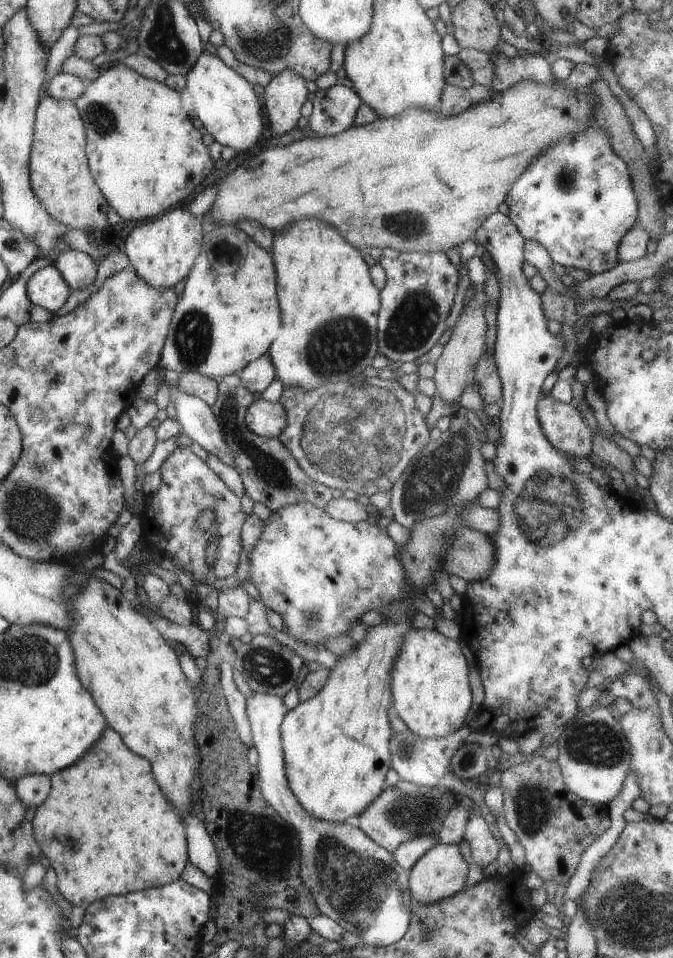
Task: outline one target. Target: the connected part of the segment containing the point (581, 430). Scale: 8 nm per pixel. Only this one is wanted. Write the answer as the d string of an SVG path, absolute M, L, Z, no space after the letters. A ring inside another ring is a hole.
M542 389L536 416L548 442L574 458L592 457L593 434L576 406L556 402L550 391Z

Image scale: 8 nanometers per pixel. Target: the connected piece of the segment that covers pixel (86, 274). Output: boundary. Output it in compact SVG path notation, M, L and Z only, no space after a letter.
M72 249L62 252L53 262L71 290L82 290L96 280L99 263L85 252Z

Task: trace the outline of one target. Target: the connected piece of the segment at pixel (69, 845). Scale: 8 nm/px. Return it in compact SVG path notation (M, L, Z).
M108 728L108 732L104 732L104 736L98 740L98 744L94 744L76 764L72 764L70 768L64 768L56 774L51 774L51 789L48 798L44 800L44 804L40 804L35 810L35 816L32 821L32 830L35 832L36 842L40 845L42 854L48 858L52 868L57 874L58 891L71 905L82 906L87 909L90 904L102 900L106 896L116 896L130 894L136 891L161 887L165 884L180 879L180 874L184 870L184 866L188 864L188 840L185 831L185 819L180 820L180 816L170 808L170 804L166 802L164 794L160 792L152 772L150 772L150 762L142 756L136 756L134 752L128 750L128 746L122 742L122 738Z

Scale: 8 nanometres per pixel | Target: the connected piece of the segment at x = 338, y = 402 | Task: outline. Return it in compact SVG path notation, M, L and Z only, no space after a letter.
M362 372L348 381L328 382L320 390L314 388L308 392L300 386L284 387L279 402L286 410L287 423L279 439L314 482L338 493L352 490L371 497L391 490L410 460L430 441L431 428L426 425L425 415L418 410L414 392L404 389L396 379L368 378Z

